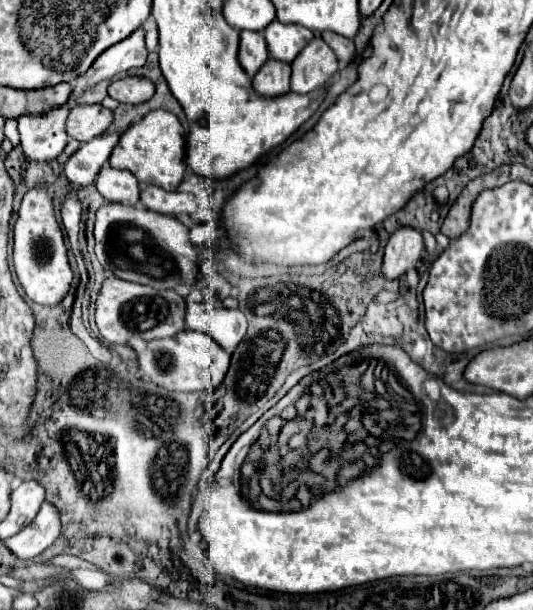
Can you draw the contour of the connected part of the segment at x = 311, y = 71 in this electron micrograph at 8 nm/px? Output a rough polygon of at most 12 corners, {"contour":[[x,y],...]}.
{"contour":[[322,38],[292,62],[292,90],[312,92],[338,70]]}

